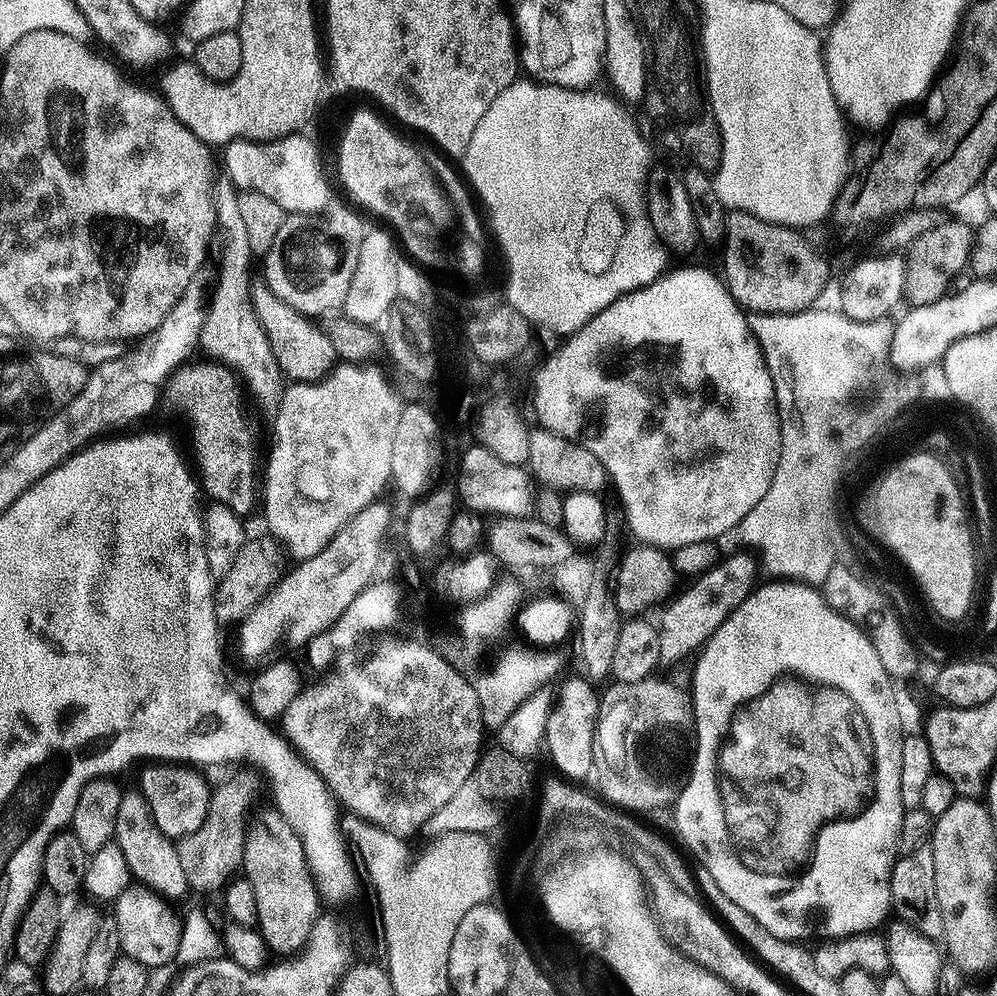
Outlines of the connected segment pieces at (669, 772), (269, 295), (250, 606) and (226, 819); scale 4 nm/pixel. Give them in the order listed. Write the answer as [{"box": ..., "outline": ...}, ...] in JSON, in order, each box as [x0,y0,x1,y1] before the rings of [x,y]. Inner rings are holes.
[{"box":[596,678,696,812],"outline":[[[649,678],[627,685],[624,693],[603,709],[596,725],[596,743],[602,764],[608,767],[607,803],[632,812],[652,812],[655,808],[675,805],[694,756],[696,715],[692,712],[692,698],[687,687],[679,688],[668,680]]]},{"box":[250,282,338,384],"outline":[[[263,282],[253,283],[250,288],[252,309],[270,342],[270,350],[274,350],[274,358],[278,362],[281,373],[289,381],[308,384],[312,380],[321,380],[332,371],[338,360],[338,349],[331,335],[327,336],[319,328],[315,319],[303,316],[294,306],[282,302],[274,290]]]},{"box":[215,534,286,626],"outline":[[[268,534],[263,535],[257,540],[253,538],[245,540],[241,550],[238,551],[238,556],[234,558],[230,572],[215,585],[216,622],[221,626],[240,625],[259,604],[263,603],[281,579],[280,567],[284,564],[284,556],[286,557],[285,549],[279,540]]]},{"box":[178,767,262,893],"outline":[[[241,767],[241,772],[236,772],[229,778],[228,784],[232,788],[211,789],[208,797],[208,809],[206,818],[202,818],[202,826],[194,830],[194,834],[183,837],[178,843],[179,862],[182,870],[185,871],[187,884],[193,893],[195,892],[216,892],[219,893],[225,884],[241,869],[244,862],[244,844],[248,841],[250,833],[250,823],[248,815],[252,812],[252,807],[256,804],[256,799],[260,796],[260,784],[262,788],[262,776],[259,771],[251,767]]]}]

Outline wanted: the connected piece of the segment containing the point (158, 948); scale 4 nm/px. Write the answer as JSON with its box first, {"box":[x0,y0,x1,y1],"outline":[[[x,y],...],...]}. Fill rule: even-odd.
{"box":[114,886,181,969],"outline":[[[129,886],[114,901],[114,919],[118,922],[121,953],[136,959],[147,969],[173,963],[179,949],[181,923],[174,920],[173,914],[163,904],[155,893],[142,886]]]}

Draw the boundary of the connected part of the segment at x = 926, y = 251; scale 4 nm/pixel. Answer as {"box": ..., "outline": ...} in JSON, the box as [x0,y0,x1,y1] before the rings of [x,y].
{"box":[904,220,974,307],"outline":[[[948,220],[937,223],[935,228],[926,232],[926,238],[914,241],[906,254],[908,270],[906,272],[906,286],[904,300],[911,307],[926,306],[927,303],[938,302],[949,295],[952,279],[963,268],[969,267],[974,249],[974,228],[963,224],[960,220]]]}

